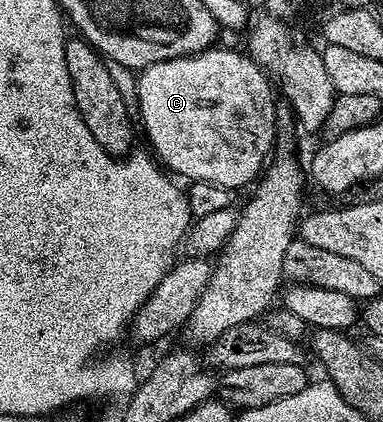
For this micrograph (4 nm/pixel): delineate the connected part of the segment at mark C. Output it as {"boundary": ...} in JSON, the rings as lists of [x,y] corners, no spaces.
{"boundary":[[[214,47],[194,57],[160,61],[140,70],[136,108],[141,109],[141,121],[158,153],[156,156],[170,174],[189,177],[190,182],[221,185],[232,191],[244,185],[252,186],[261,177],[279,137],[278,102],[273,101],[275,89],[269,74],[259,68],[252,57],[241,53]]]}

